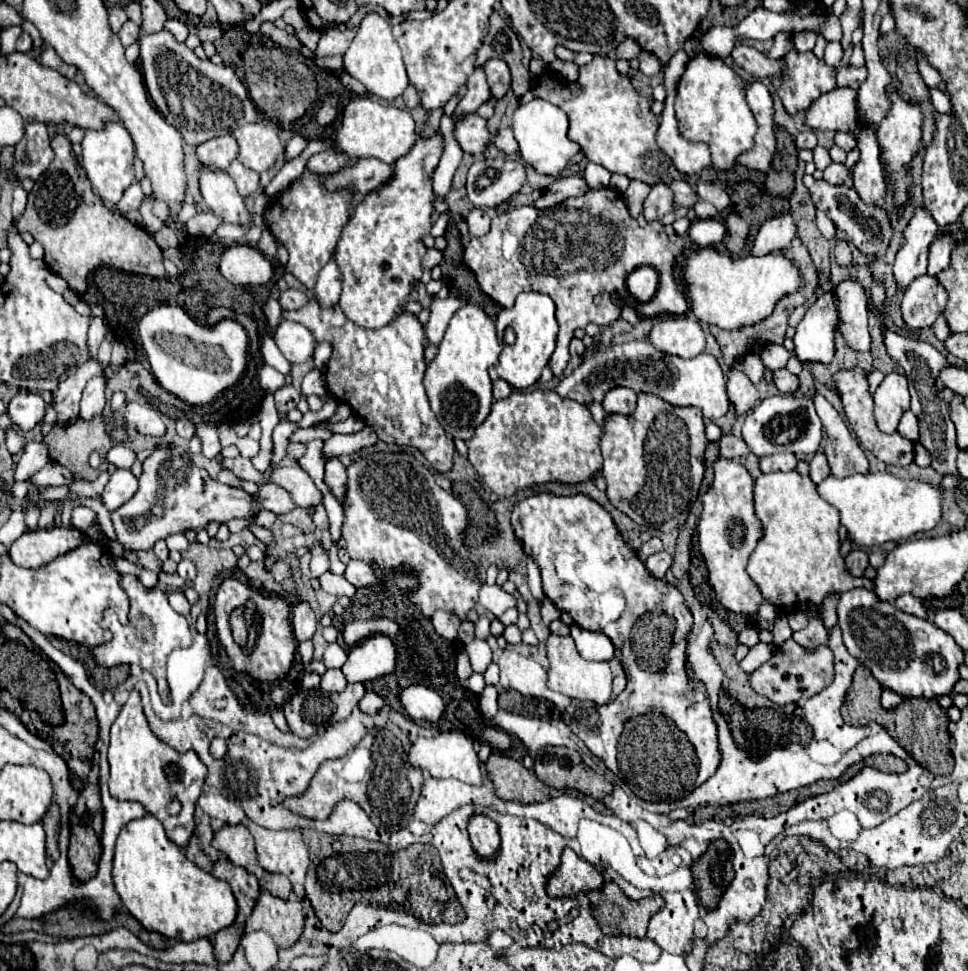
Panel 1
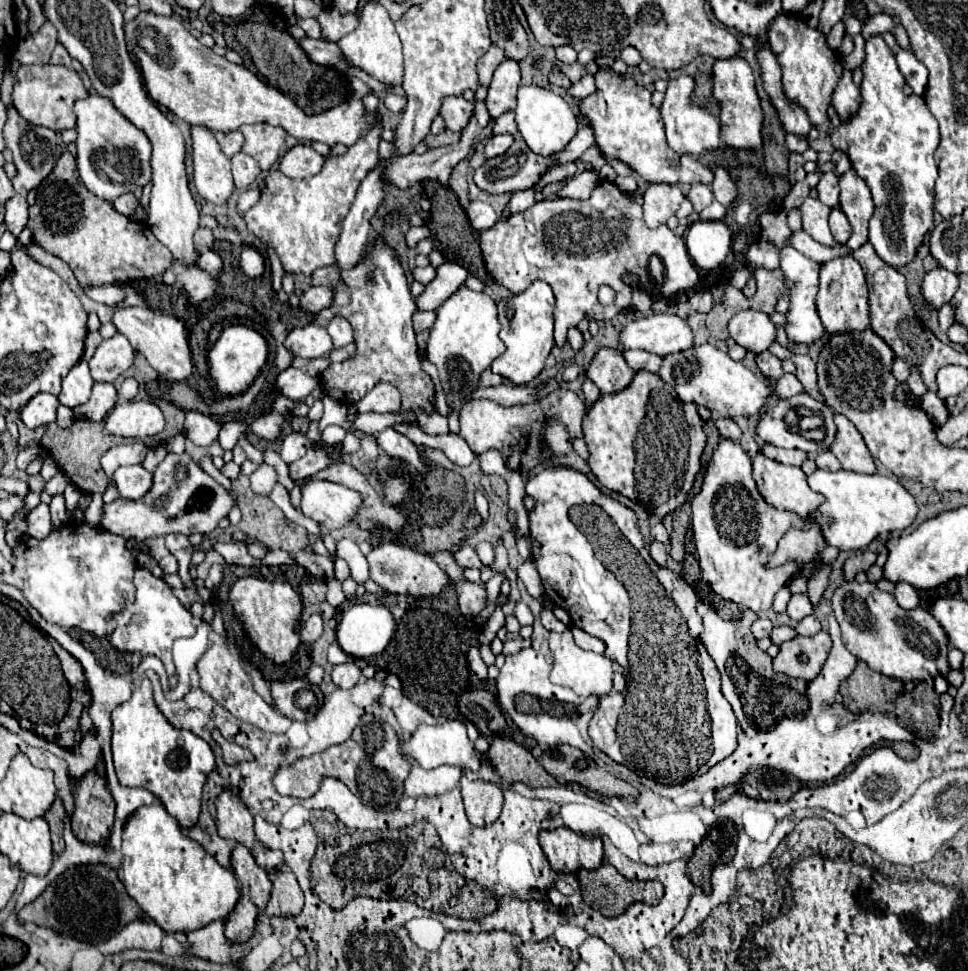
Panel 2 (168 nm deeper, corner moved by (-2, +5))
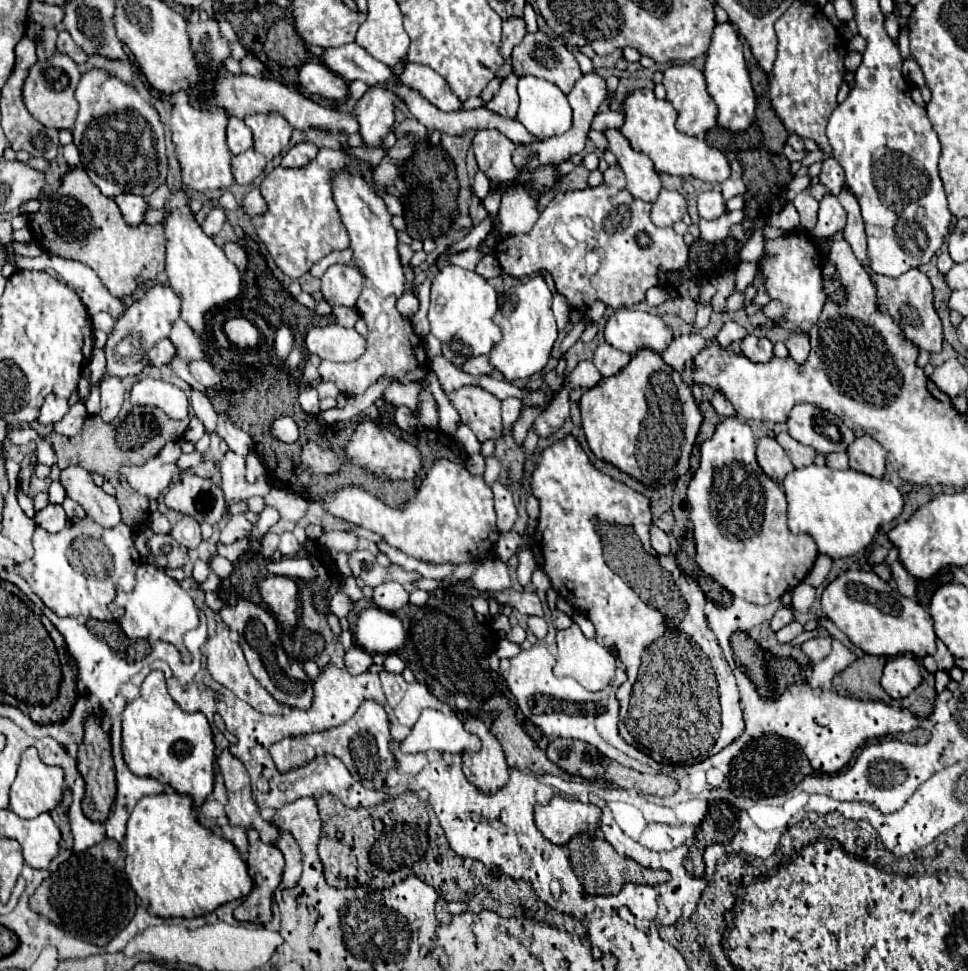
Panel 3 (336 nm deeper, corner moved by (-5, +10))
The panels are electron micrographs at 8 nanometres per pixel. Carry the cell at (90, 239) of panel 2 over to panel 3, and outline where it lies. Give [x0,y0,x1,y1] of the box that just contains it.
[29,167,167,299]

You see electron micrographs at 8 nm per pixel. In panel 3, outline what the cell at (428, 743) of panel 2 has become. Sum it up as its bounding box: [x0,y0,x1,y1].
[401,709,481,753]

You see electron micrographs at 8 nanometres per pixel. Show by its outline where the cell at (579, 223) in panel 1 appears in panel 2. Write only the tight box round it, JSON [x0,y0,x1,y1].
[480,182,698,346]

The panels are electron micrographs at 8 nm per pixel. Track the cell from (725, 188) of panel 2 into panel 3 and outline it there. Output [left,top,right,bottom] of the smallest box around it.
[719,161,745,199]

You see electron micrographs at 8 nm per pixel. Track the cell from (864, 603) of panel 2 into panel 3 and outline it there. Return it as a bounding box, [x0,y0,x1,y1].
[821,571,935,659]

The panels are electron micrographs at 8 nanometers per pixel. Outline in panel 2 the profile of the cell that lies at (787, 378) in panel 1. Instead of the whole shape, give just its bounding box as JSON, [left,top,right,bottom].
[756,350,784,380]

